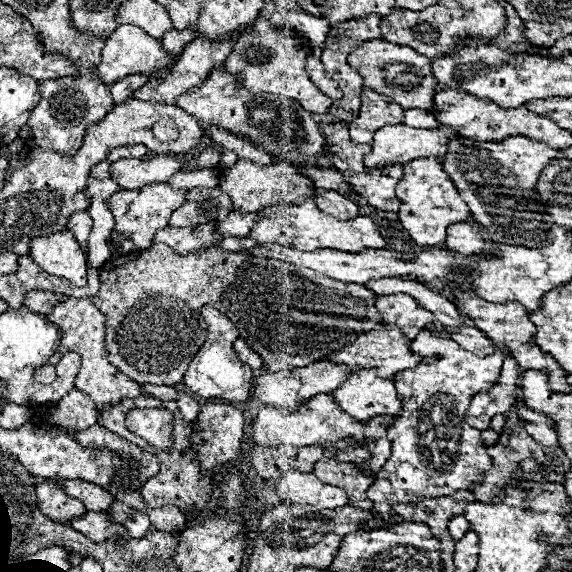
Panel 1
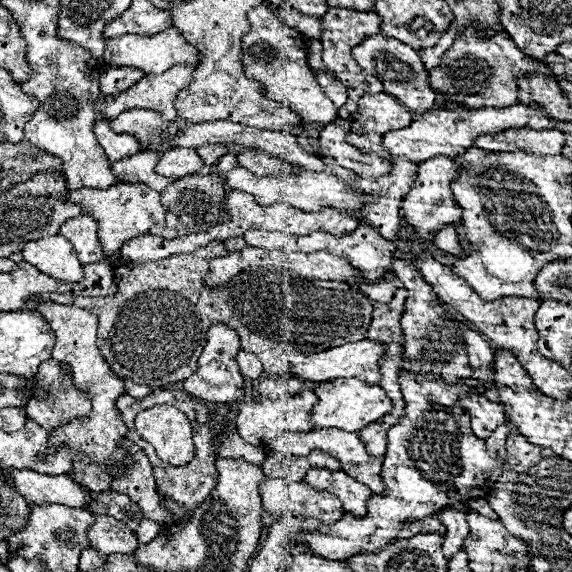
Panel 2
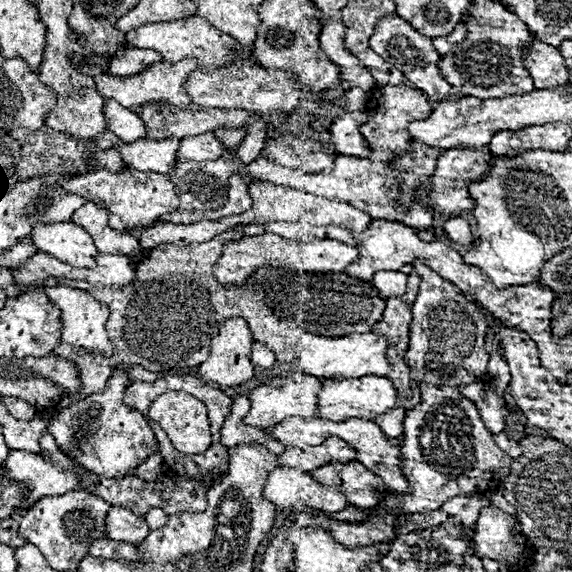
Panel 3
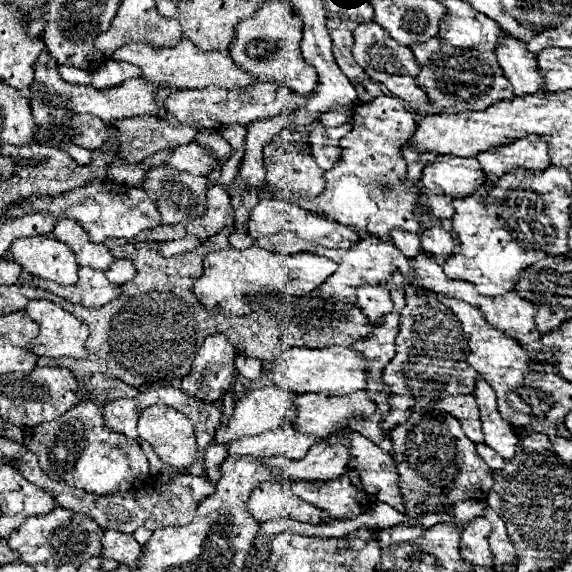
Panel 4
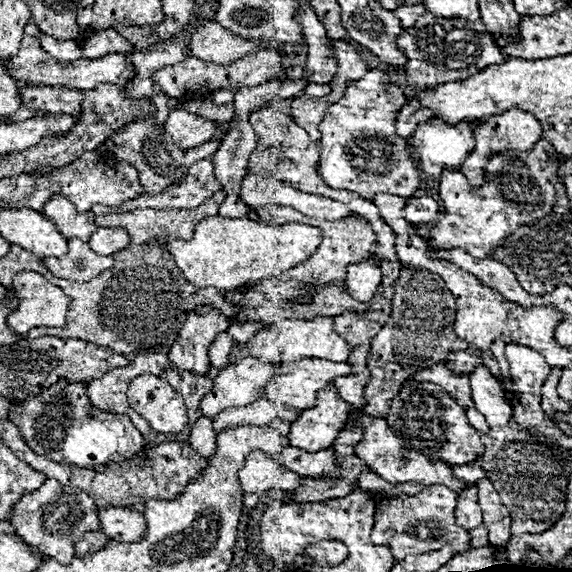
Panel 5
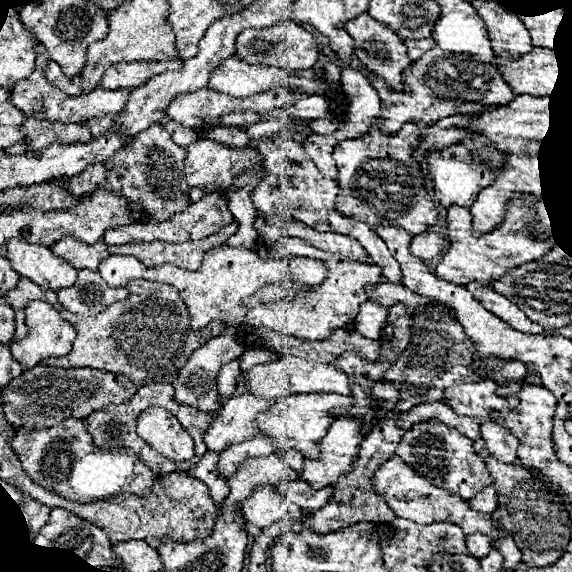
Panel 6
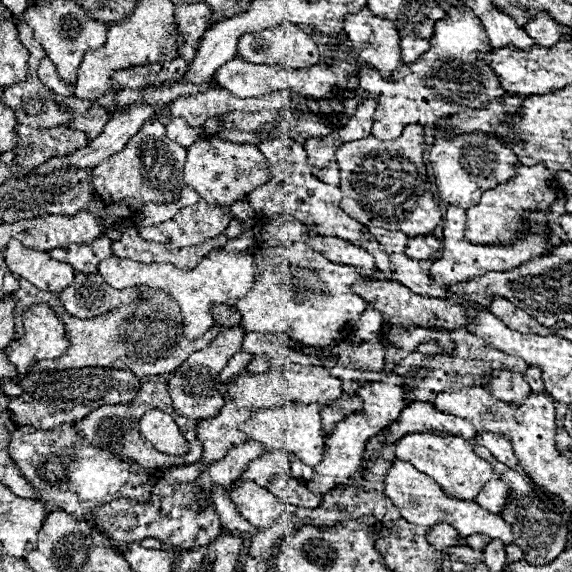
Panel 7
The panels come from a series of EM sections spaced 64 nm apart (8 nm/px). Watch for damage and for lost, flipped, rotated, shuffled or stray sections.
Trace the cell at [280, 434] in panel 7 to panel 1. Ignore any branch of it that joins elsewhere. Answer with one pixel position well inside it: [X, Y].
[366, 396]

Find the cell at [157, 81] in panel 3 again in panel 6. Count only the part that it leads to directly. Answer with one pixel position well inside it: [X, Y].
[36, 97]

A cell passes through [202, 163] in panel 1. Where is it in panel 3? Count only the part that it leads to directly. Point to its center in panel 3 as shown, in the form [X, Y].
[229, 138]

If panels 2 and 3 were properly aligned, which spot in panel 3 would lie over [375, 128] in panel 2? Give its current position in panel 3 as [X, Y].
[392, 117]

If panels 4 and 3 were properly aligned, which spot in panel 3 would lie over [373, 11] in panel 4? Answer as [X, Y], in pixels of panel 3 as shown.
[391, 0]

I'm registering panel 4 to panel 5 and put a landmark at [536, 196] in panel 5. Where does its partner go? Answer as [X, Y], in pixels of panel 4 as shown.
[547, 230]

